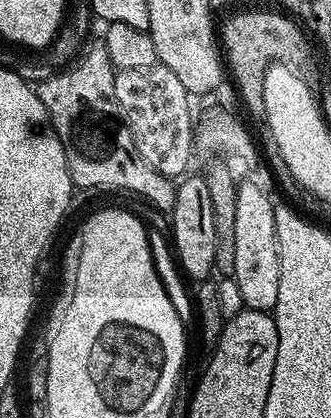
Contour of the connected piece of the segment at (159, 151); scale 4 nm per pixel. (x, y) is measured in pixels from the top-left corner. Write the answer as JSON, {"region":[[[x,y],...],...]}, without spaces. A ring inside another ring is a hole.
{"region":[[[159,62],[146,70],[122,70],[116,74],[114,98],[118,102],[118,115],[130,130],[130,138],[141,158],[158,174],[183,177],[192,160],[194,119],[188,105],[190,94],[178,77]]]}

